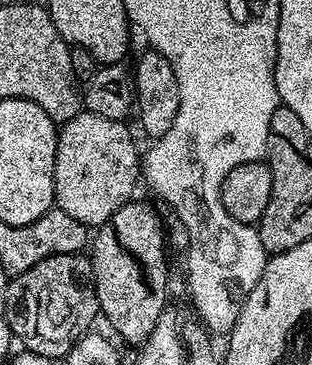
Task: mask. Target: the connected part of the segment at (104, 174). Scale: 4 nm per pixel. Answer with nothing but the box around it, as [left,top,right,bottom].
[52,111,139,227]

